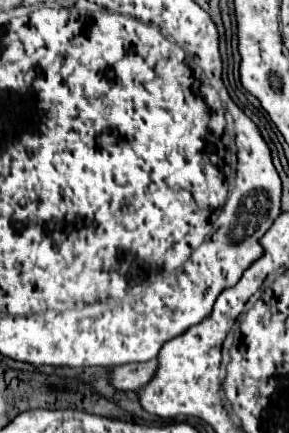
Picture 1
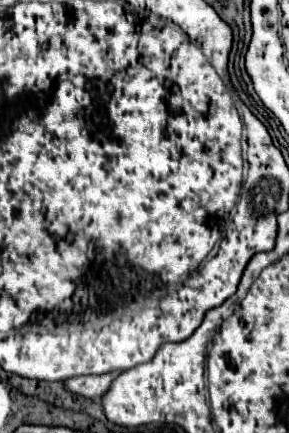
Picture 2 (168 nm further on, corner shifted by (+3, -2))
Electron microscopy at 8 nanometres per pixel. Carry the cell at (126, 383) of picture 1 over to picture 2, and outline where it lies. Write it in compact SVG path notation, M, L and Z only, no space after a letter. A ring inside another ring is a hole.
M104 373L104 377L72 377L66 381L66 387L76 395L82 395L88 399L100 399L102 393L110 389L112 381L118 375L120 373Z

